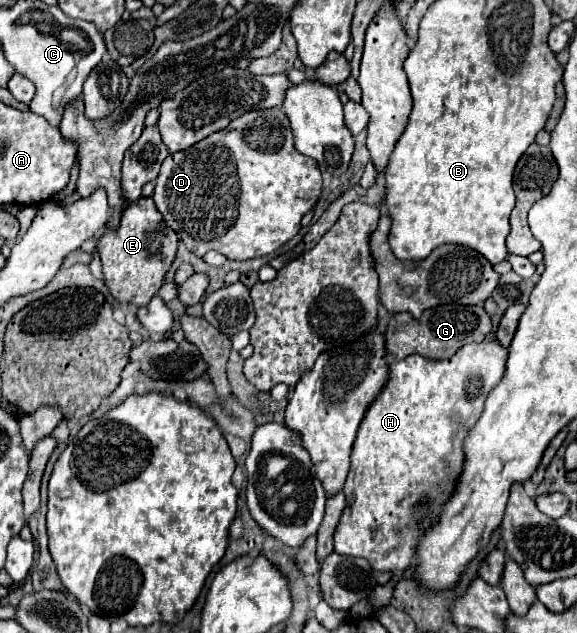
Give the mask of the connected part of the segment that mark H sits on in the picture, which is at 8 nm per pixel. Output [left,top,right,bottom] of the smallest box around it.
[333,342,507,572]

